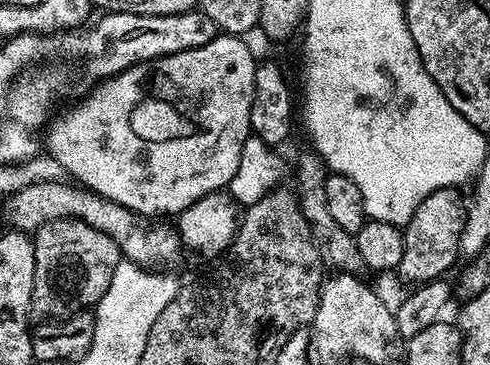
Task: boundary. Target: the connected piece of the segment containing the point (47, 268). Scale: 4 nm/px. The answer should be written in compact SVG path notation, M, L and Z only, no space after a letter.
M58 218L46 222L34 231L35 244L35 279L33 280L33 296L31 297L31 314L39 320L47 320L52 316L66 316L80 308L94 307L101 296L109 288L109 280L113 280L113 272L121 261L117 244L108 234L84 222L82 218Z

